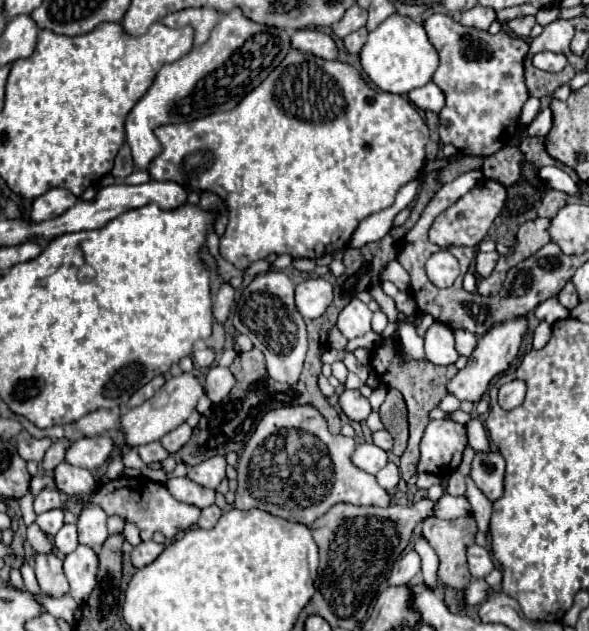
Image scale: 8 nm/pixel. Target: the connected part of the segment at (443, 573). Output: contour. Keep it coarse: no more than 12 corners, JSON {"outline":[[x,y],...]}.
{"outline":[[437,516],[423,536],[439,556],[437,578],[455,590],[471,582],[471,532]]}

